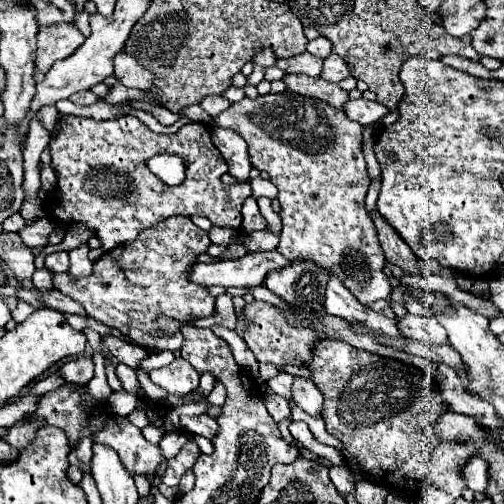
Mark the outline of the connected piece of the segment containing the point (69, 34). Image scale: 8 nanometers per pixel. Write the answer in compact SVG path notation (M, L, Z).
M52 26L40 28L38 32L38 50L36 50L36 68L48 72L56 60L64 60L72 56L82 44L84 36L74 26Z

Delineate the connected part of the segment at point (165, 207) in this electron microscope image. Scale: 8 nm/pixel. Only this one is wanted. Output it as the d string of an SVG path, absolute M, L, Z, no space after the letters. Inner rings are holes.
M62 116L62 128L60 132L50 140L50 154L52 154L52 166L56 170L56 192L54 200L48 206L48 214L54 222L62 222L64 226L68 224L84 224L88 226L96 238L102 242L102 250L108 252L124 242L136 240L136 236L142 230L148 230L156 226L158 222L170 218L170 216L206 216L214 226L220 228L234 228L238 230L242 224L242 202L246 196L252 194L250 184L236 184L228 186L222 184L222 174L228 172L226 160L218 152L218 148L210 140L210 128L202 122L188 122L184 124L176 134L164 136L164 134L154 134L148 130L146 124L142 124L138 118L124 116L118 120L92 120L92 118L80 118L80 116ZM158 154L178 154L184 158L186 166L186 182L182 186L162 186L158 178L148 170L146 162Z

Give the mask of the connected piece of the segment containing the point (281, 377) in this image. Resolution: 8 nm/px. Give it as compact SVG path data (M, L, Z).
M278 374L278 376L274 376L274 378L268 380L268 386L270 386L276 394L280 394L280 396L284 396L284 398L290 398L290 382L292 382L292 380L294 380L292 374Z

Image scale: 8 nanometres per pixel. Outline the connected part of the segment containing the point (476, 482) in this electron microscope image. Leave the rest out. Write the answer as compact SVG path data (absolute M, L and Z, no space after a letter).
M470 458L470 462L466 462L462 466L462 478L466 480L466 486L470 490L484 492L486 490L486 482L488 482L486 462L482 462L482 458Z

